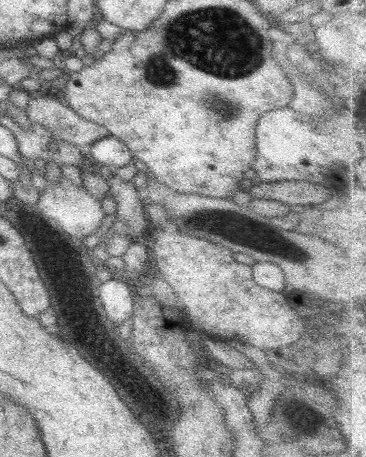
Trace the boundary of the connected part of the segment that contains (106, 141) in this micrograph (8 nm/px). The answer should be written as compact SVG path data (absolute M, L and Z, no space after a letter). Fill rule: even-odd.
M108 135L96 140L85 149L101 165L116 170L132 163L130 150L124 145L124 142Z

